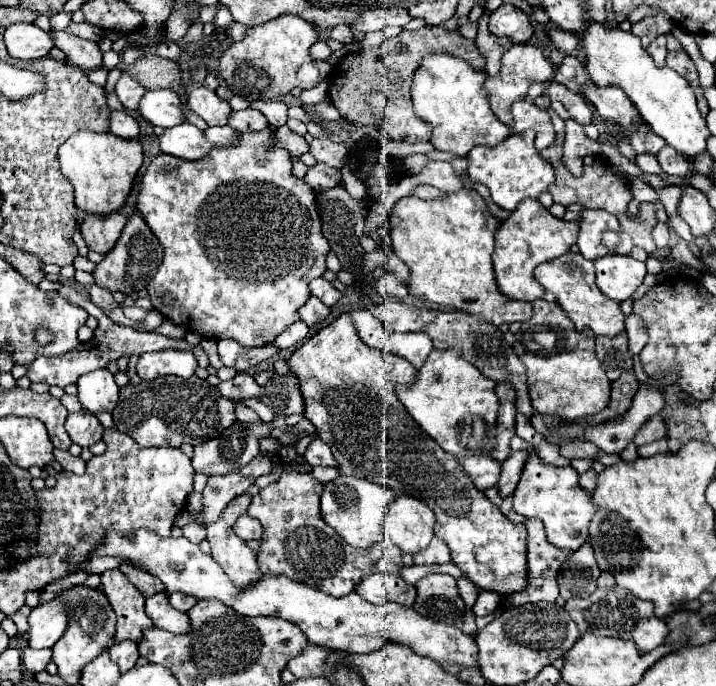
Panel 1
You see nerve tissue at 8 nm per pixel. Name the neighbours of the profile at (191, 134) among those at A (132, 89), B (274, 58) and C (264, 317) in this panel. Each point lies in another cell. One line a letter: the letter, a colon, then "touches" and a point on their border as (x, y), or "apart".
A: apart
B: apart
C: touches (186, 158)

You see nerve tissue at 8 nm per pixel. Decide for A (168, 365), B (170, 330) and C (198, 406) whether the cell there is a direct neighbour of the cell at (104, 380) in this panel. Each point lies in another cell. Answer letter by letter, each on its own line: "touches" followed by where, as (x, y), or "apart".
A: apart
B: apart
C: touches (118, 399)

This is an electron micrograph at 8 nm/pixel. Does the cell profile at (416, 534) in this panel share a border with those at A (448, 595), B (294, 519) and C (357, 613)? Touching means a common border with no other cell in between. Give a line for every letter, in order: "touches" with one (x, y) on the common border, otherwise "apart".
A: apart
B: touches (395, 545)
C: apart

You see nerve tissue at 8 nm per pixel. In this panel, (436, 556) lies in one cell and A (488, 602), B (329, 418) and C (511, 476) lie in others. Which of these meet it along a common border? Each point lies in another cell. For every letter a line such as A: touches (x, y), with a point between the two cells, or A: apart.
A: apart
B: touches (445, 544)
C: apart

